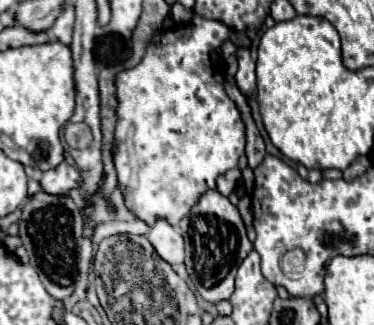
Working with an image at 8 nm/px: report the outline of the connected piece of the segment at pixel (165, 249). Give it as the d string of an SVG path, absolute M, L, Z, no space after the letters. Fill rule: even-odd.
M157 221L149 233L147 233L147 239L151 241L151 245L155 247L157 255L161 259L165 259L169 265L177 265L177 263L183 263L183 255L185 255L185 249L183 249L183 235L177 227L165 223L165 221Z

